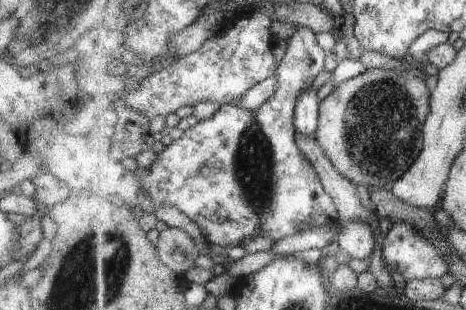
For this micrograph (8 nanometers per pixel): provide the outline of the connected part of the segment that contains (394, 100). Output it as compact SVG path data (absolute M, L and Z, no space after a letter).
M404 61L406 63L406 67L402 68L401 70L384 70L381 68L368 68L364 73L359 74L358 76L355 76L354 78L350 78L348 80L345 80L344 82L339 83L339 85L333 90L333 93L331 93L331 95L328 95L323 101L321 101L320 103L320 116L319 116L319 123L318 123L318 128L316 131L316 140L321 144L321 147L324 149L324 152L327 154L327 157L329 157L329 159L333 162L333 165L346 177L349 178L353 183L357 184L357 185L369 185L369 189L373 189L373 187L371 187L371 183L373 183L373 181L375 181L375 185L377 185L377 187L385 187L385 185L387 185L386 188L389 188L390 185L392 185L394 182L396 182L397 180L401 179L401 176L408 171L409 168L412 167L412 165L415 163L415 160L420 156L421 150L424 148L424 131L423 131L423 124L425 123L425 120L428 118L428 115L430 114L430 96L432 95L431 92L429 92L429 89L427 89L427 81L426 77L427 75L425 74L425 72L419 67L419 65L417 65L417 63L415 61Z

